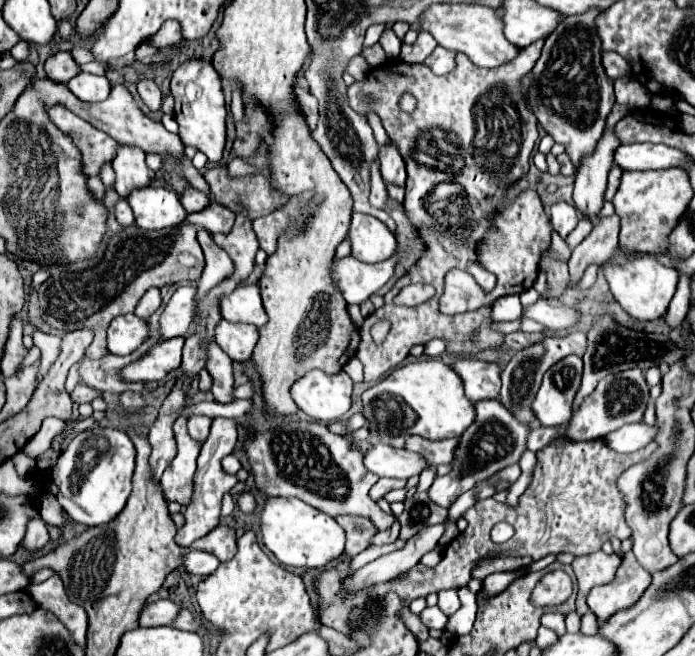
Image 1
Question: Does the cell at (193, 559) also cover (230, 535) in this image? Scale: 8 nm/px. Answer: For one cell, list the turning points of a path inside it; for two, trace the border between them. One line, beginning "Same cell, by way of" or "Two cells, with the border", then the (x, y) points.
Two cells, with the border (193, 547), (195, 549), (211, 552), (212, 554), (214, 554), (214, 556), (216, 556), (216, 558), (218, 558), (218, 560), (220, 560), (221, 563)

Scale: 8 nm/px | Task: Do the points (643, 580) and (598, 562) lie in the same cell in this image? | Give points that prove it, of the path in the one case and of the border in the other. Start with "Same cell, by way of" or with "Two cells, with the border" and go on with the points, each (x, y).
Two cells, with the border (589, 611), (587, 603), (588, 594), (596, 586), (603, 586), (614, 580), (621, 564), (621, 557)

